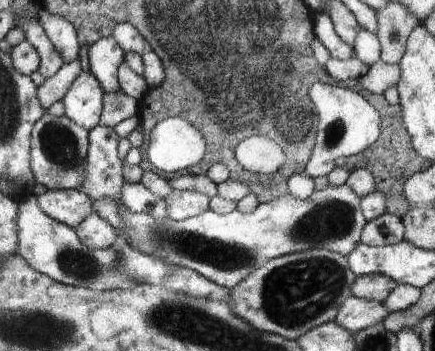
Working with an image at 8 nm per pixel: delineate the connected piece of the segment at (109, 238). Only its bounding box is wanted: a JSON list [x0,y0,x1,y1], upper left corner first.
[78,214,120,249]

